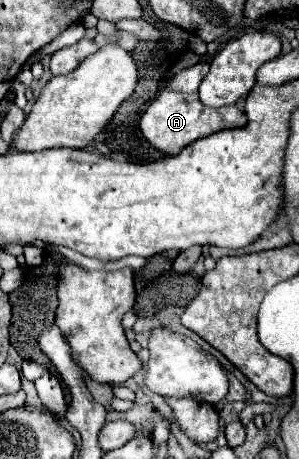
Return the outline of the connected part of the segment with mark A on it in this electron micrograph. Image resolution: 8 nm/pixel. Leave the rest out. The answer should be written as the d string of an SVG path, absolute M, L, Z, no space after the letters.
M198 62L198 64L178 72L170 80L170 84L166 88L162 88L162 92L156 96L156 100L142 114L140 130L142 130L144 138L160 152L174 156L180 150L184 150L188 144L192 144L200 138L206 138L206 136L226 130L226 128L242 128L246 124L244 112L240 112L236 106L216 110L216 108L206 108L200 104L198 86L200 86L202 76L206 76L206 74L208 74L206 62Z

